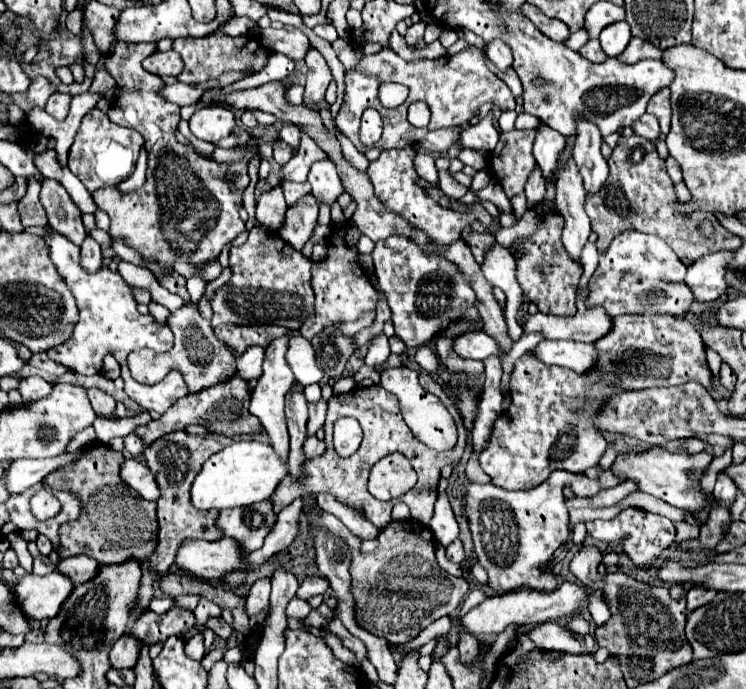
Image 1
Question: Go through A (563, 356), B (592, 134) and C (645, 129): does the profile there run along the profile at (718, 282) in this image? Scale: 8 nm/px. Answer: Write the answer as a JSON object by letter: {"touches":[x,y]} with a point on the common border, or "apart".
{"A":"apart","B":"apart","C":"apart"}

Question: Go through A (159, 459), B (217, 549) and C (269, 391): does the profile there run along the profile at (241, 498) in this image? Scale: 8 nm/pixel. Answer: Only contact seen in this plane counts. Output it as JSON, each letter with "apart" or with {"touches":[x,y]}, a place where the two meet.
{"A":{"touches":[193,480]},"B":"apart","C":{"touches":[276,454]}}

